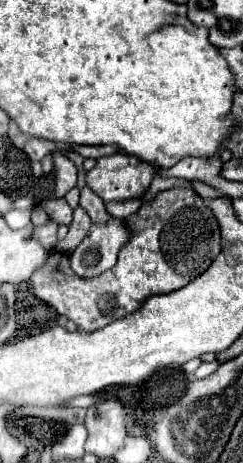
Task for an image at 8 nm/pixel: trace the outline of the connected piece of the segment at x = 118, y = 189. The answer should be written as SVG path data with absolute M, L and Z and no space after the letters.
M116 153L110 157L102 157L96 161L96 167L88 171L86 185L102 199L102 201L126 201L142 197L154 179L154 167L142 159L136 161L134 155Z

